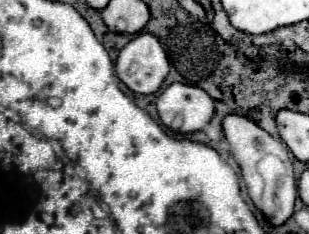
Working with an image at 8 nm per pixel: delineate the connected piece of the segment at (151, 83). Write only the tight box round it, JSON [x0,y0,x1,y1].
[116,32,170,94]

